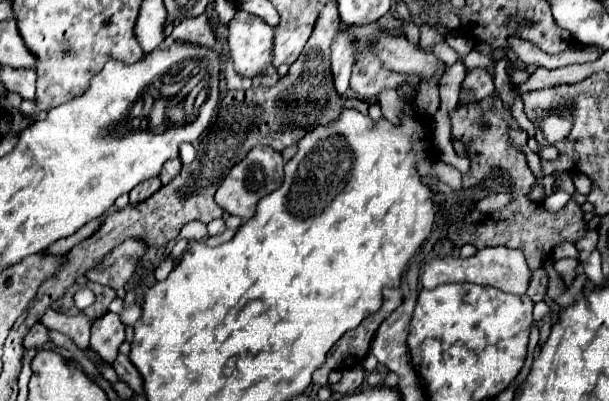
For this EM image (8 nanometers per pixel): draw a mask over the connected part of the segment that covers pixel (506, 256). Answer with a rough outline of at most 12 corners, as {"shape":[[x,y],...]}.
{"shape":[[498,246],[472,258],[438,257],[424,288],[472,282],[524,296],[524,252]]}

